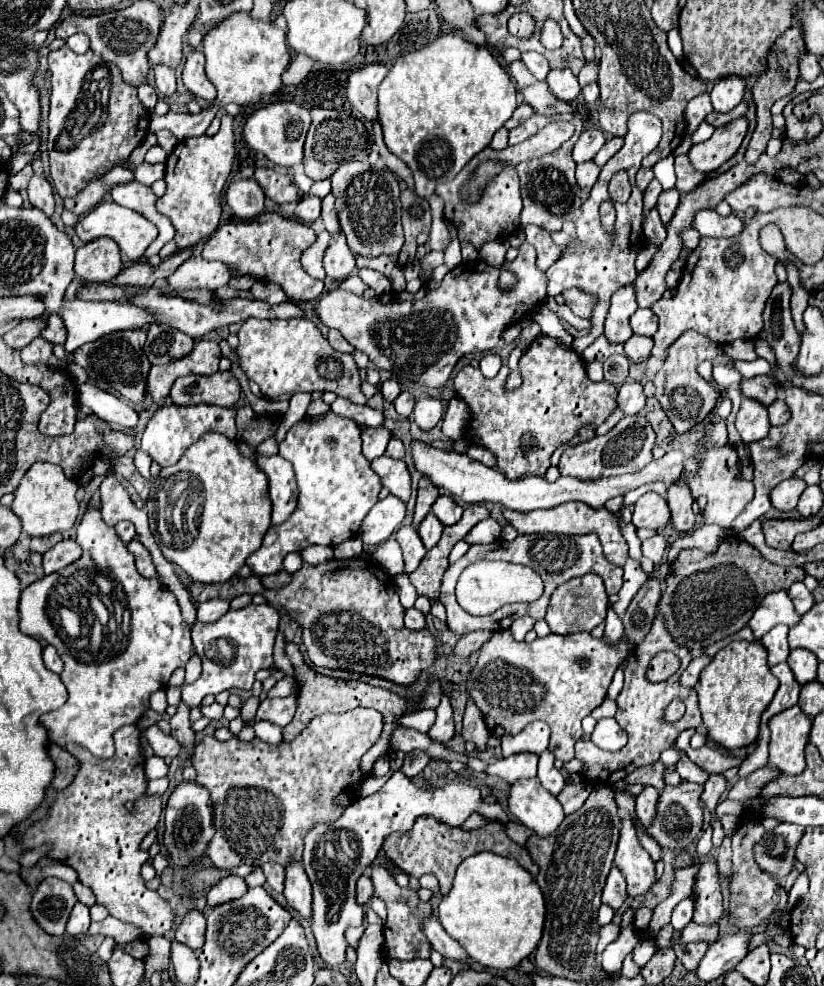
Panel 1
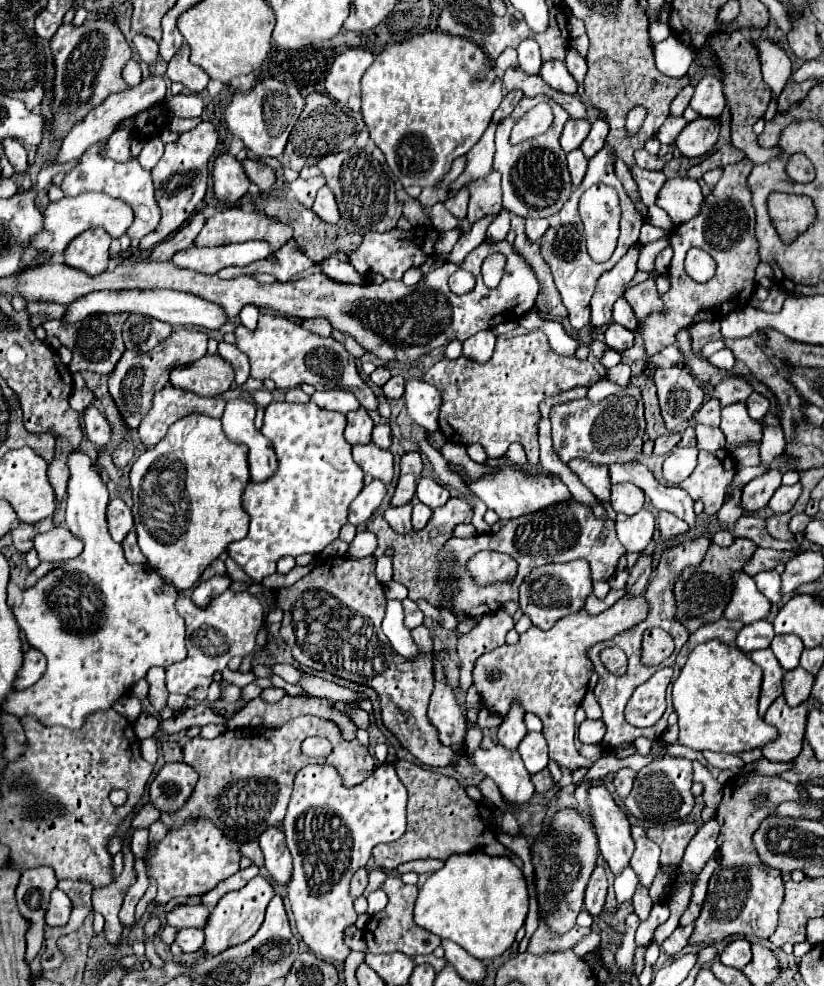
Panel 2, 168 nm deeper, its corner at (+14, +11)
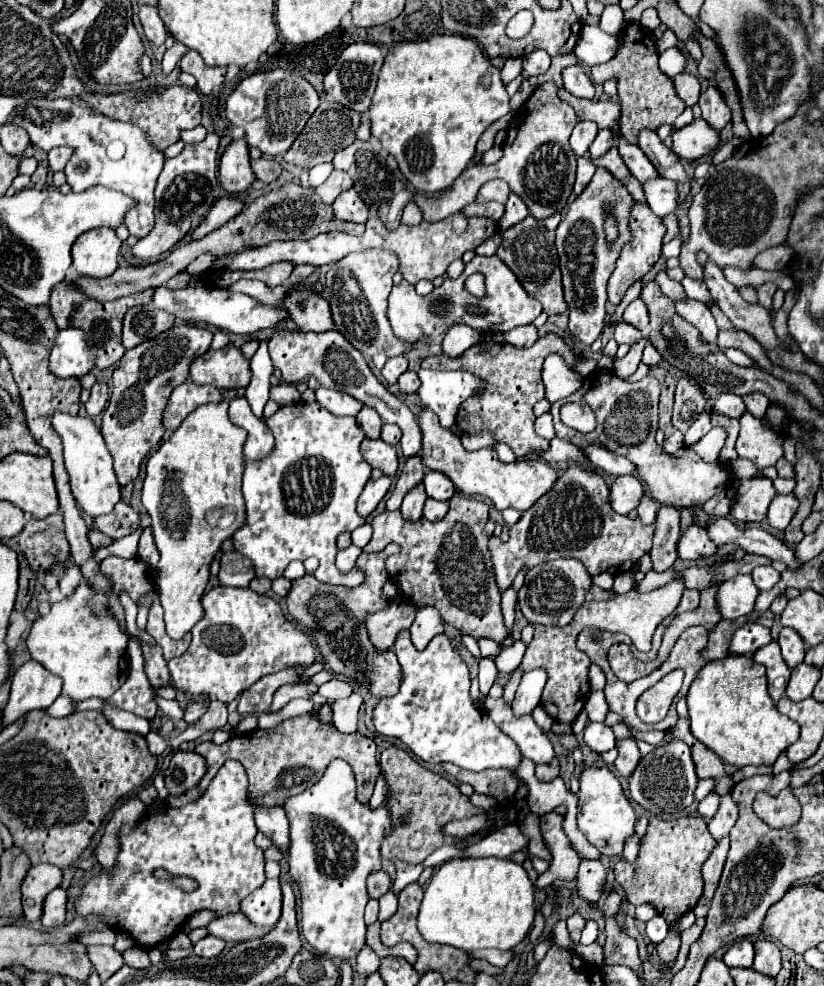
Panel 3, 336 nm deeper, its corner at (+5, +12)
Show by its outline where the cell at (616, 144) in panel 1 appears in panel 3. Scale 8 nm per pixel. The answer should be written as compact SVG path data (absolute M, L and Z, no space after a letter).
M601 129L601 131L599 131L599 135L595 137L595 141L593 141L593 145L591 145L589 153L591 153L591 157L595 159L595 157L605 155L611 147L613 147L613 135L611 135L611 131Z

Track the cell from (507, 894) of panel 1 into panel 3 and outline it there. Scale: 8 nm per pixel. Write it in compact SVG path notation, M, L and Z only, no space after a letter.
M457 857L443 863L429 879L423 903L419 907L419 933L429 943L451 945L465 951L487 947L507 951L525 939L529 927L533 925L533 915L535 915L533 885L527 877L527 871L519 863L499 857L479 857L479 859Z

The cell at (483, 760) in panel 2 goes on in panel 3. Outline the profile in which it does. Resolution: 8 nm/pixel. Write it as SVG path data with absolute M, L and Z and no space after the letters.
M403 631L401 637L397 637L395 647L403 677L401 687L395 695L379 699L379 703L373 709L373 725L379 735L395 737L403 741L419 759L427 763L453 763L467 771L483 771L491 767L507 767L515 771L515 767L521 761L521 753L517 751L517 745L489 719L487 711L477 707L469 695L469 669L465 661L459 657L457 649L451 645L447 635L437 635L433 643L425 651L417 651L409 639L409 631Z

